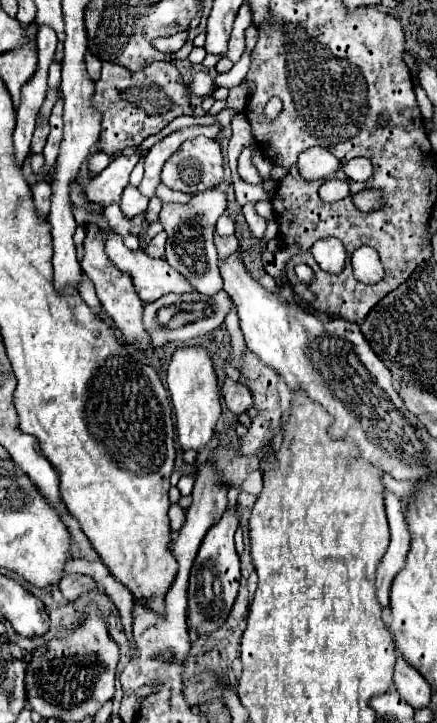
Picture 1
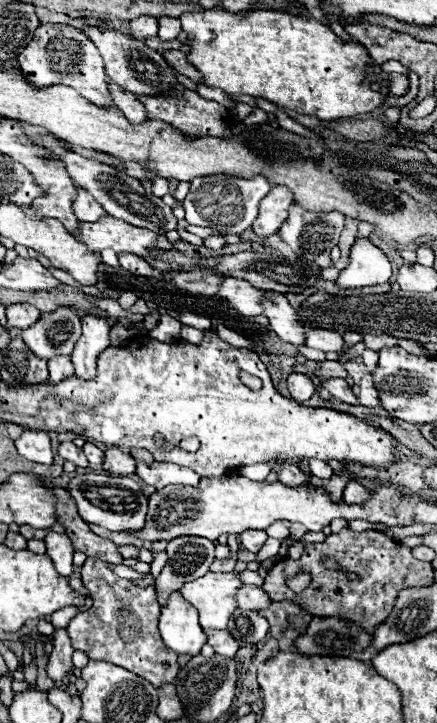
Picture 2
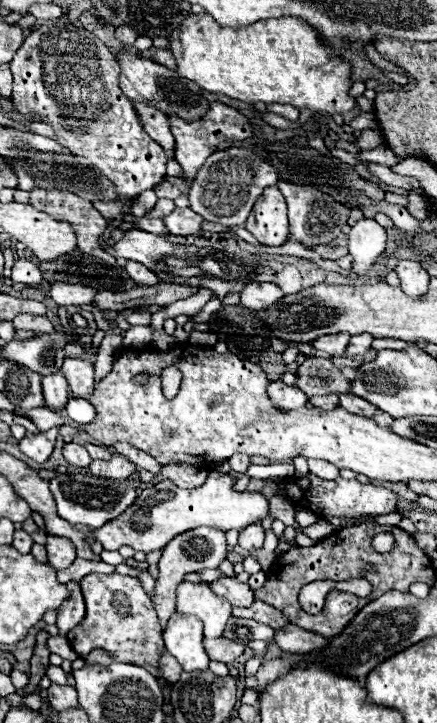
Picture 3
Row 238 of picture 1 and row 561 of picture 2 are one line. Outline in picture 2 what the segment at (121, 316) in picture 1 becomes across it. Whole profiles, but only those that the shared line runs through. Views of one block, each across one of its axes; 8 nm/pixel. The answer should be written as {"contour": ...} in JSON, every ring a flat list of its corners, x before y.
{"contour":[[87,557,81,568,84,586,90,590,94,606,82,614,76,614,66,632,74,650,82,650,92,660,104,660,122,666,140,678,146,678,152,686,174,682,178,676,178,654,166,648,158,632,158,596,154,586,140,588,130,580,118,578,106,562]]}

